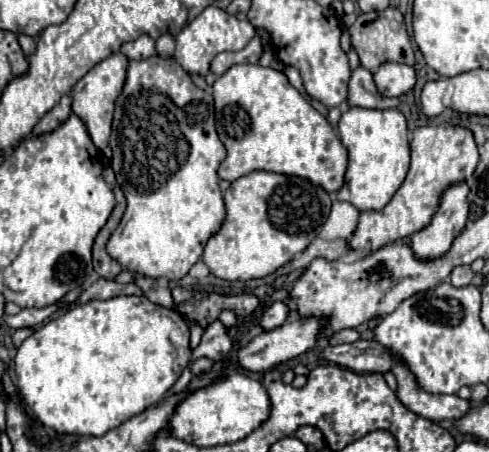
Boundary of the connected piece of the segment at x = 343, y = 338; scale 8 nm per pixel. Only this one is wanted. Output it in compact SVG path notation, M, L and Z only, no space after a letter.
M340 329L340 333L334 333L328 343L330 345L338 345L338 343L354 343L358 341L358 333L356 329Z

